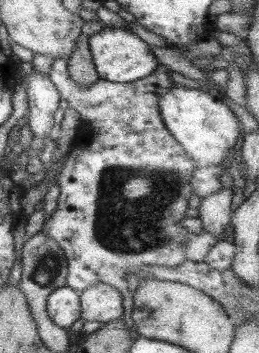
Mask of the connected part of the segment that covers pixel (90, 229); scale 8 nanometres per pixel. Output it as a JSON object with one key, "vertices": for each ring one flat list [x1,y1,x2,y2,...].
{"vertices":[[56,58,47,74,59,93,59,99,66,100,76,110,81,125,72,141,71,151,59,169,56,209,45,217,39,231,55,241,64,254,66,286,80,293,100,282,120,292,125,330,133,326,133,301,125,271,138,270,144,266,174,268,186,260,185,239,189,233,180,224,183,217,180,211,188,206,188,199,192,195,190,174,196,165,170,136,158,114,157,97,172,83,166,70,165,66,158,65,150,75,130,83,112,83,98,78,89,86,81,86,69,76,65,59]]}

